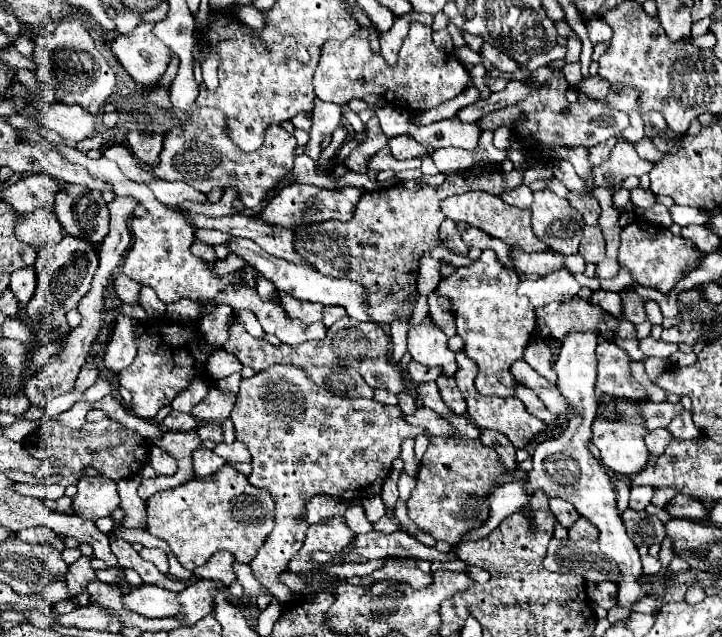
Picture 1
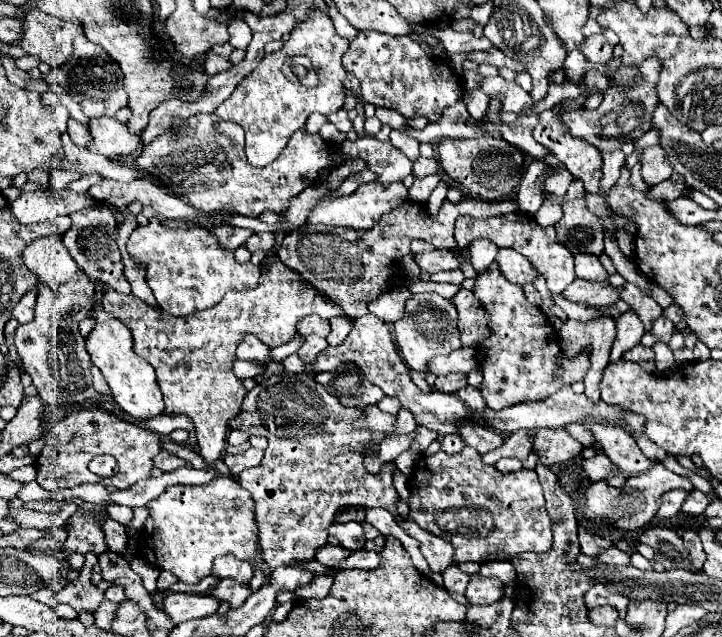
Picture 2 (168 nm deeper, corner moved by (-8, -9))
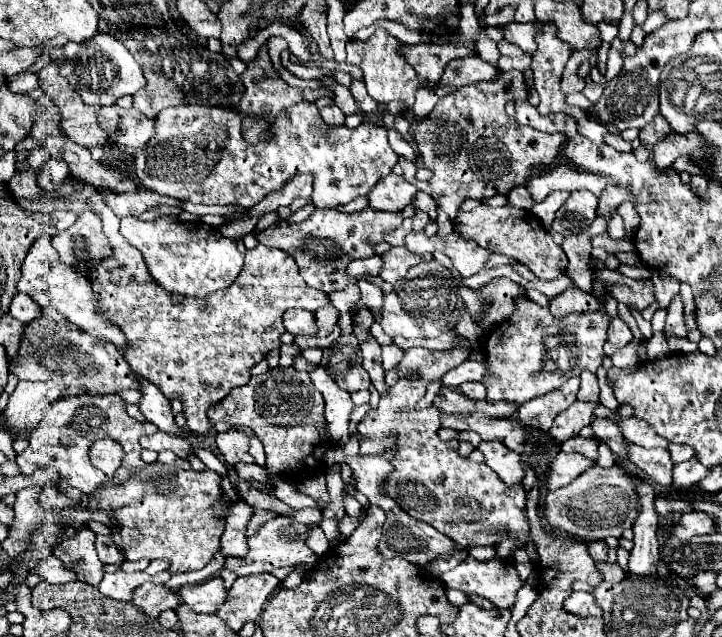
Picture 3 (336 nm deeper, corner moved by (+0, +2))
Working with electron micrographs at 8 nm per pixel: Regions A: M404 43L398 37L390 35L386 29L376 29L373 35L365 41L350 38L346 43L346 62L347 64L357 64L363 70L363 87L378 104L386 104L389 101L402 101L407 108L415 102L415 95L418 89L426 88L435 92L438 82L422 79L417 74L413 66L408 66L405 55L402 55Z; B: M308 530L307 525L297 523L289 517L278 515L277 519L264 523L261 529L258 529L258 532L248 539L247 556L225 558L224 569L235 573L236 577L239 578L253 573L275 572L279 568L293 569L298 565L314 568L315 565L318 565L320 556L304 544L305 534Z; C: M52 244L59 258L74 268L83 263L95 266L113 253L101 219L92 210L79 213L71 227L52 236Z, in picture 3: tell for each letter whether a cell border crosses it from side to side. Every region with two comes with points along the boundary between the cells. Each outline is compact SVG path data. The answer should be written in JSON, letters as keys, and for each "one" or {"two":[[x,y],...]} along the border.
{"A":"one","B":"one","C":"one"}

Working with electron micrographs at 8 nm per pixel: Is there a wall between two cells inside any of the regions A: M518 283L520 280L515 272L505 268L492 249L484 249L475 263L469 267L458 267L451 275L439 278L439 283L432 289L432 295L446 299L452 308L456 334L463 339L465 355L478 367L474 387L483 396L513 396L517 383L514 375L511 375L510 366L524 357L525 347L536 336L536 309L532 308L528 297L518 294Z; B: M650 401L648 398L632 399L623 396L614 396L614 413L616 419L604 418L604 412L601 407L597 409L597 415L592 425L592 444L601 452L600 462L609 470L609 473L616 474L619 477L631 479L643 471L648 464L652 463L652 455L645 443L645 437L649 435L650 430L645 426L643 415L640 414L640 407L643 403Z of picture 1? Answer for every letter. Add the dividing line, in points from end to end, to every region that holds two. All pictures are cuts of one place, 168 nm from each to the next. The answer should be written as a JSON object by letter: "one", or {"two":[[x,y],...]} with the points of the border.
{"A":"one","B":"one"}

